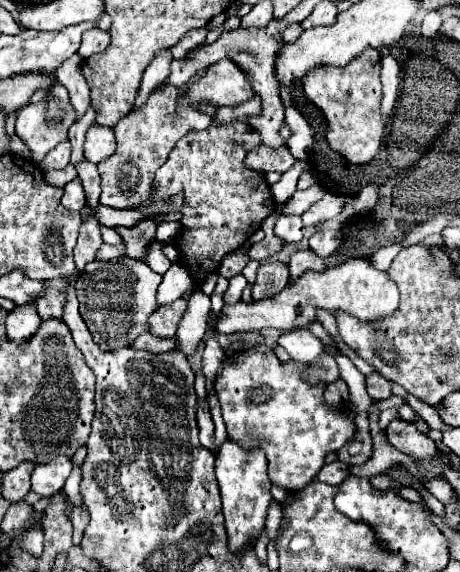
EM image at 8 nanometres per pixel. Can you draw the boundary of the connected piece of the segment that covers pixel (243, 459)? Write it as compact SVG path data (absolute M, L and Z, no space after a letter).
M226 440L216 456L216 478L222 494L222 510L226 518L226 530L228 530L228 546L232 550L240 552L248 542L256 540L264 528L266 510L272 502L270 494L270 478L266 474L266 456L262 448L244 450L240 444Z

